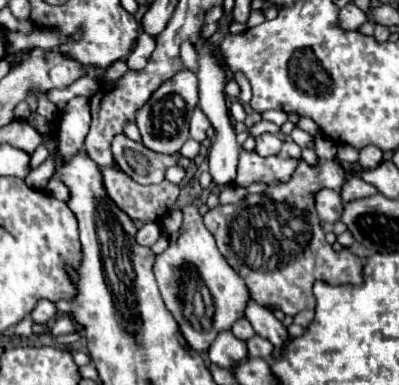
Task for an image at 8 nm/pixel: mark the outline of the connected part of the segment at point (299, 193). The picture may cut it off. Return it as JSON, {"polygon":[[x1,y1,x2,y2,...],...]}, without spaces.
{"polygon":[[319,158,317,164,307,164,305,160,299,160,299,166,295,168,295,172,293,172,293,176,291,176,289,182,279,182,279,184,271,184,271,186,269,186,269,200,275,202,275,206,277,206,277,208,275,208,275,218,277,218,277,222,279,222,279,232,277,232,277,236,279,236,279,240,283,240,281,252,277,252,277,256,275,256,275,258,277,258,277,264,269,264,271,268,265,268,265,264,261,264,261,266,257,266,257,268,255,268,255,266,251,268,251,266,243,264,243,262,239,260,239,256,233,252,233,248,231,248,231,222,233,222,233,210,231,210,231,206,217,206,217,208,209,210,209,212,203,216,205,226,209,228,209,232,211,232,211,234,215,236,215,240,217,240,217,248,221,250,221,254,225,256,225,260,237,270,237,274,245,280,245,284,247,284,247,288,249,288,249,294,251,294,251,298,253,298,257,304,261,304,261,306,265,306,265,308,271,308,271,310,273,310,273,308,279,308,283,314,295,316,297,312,315,306,313,292,311,292,315,280,325,280,327,284,359,284,359,282,361,282,361,268,363,268,361,258,355,256,353,252,349,252,347,248,341,250,341,252,335,252,335,250,331,248,331,244,327,244,325,232,323,232,323,228,321,228,321,220,319,220,319,216,317,216,317,210,315,210,315,194,317,194,319,190,323,190,323,188,331,188,331,190,335,190,335,192,341,192,343,184,345,184,345,178,347,178,345,168,343,168,337,160,323,160,323,158]]}

